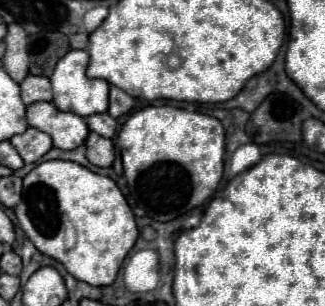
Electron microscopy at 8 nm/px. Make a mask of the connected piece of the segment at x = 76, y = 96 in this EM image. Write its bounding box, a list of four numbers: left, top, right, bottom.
[51,49,109,117]

